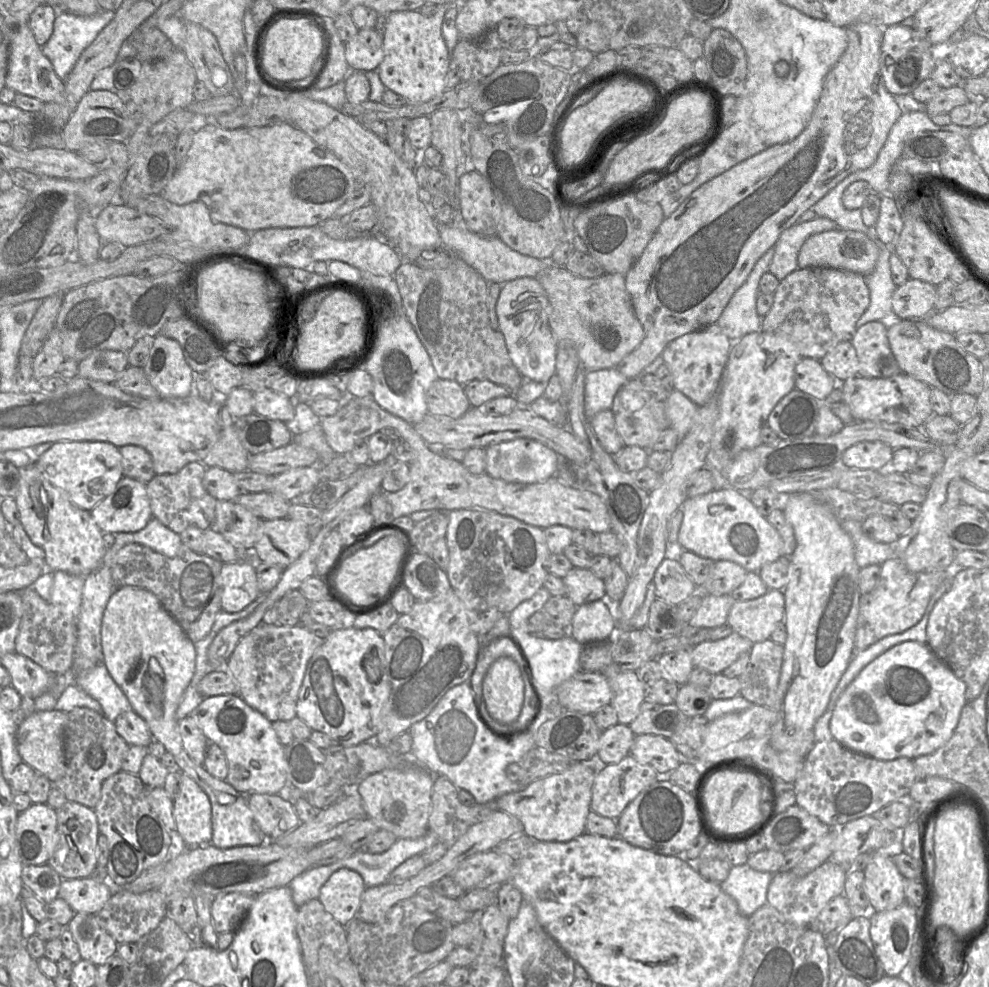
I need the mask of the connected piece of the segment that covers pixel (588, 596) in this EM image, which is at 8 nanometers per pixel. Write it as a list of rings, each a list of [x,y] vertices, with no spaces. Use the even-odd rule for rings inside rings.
[[[573,567],[562,579],[567,589],[566,596],[576,606],[606,599],[604,580],[597,577],[589,569]]]

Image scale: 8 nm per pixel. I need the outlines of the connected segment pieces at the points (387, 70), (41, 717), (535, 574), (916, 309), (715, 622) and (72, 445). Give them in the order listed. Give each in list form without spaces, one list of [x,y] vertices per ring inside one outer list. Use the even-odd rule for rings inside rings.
[[[454,4],[436,5],[439,5],[439,10],[430,17],[422,15],[418,10],[389,14],[383,36],[384,57],[377,71],[386,89],[401,95],[409,104],[427,102],[446,90],[449,51],[442,35],[442,23],[446,11]]]
[[[35,711],[18,726],[16,731],[16,746],[22,762],[32,767],[38,774],[48,778],[51,782],[61,779],[66,772],[64,754],[64,729],[68,721],[68,714],[63,711]]]
[[[460,509],[449,512],[446,532],[449,564],[446,570],[456,595],[478,613],[495,608],[509,615],[520,603],[530,599],[541,587],[549,573],[547,561],[550,551],[542,528],[524,523],[514,517],[490,510]]]
[[[909,279],[897,286],[892,296],[892,308],[901,319],[925,319],[935,310],[936,286]]]
[[[704,594],[701,606],[686,625],[715,628],[727,624],[729,611],[735,602],[730,595]]]
[[[57,442],[37,458],[35,465],[74,505],[86,511],[110,495],[123,477],[119,448],[108,442]]]

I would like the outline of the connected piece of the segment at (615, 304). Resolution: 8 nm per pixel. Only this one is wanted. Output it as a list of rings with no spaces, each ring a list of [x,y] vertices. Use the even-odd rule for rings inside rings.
[[[550,265],[536,278],[547,293],[549,326],[555,338],[558,342],[562,339],[575,342],[584,370],[616,367],[644,339],[644,328],[635,315],[626,290],[625,275],[583,278],[564,266]]]

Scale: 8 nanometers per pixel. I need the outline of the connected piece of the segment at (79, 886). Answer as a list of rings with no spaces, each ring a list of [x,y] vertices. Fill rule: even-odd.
[[[89,877],[63,879],[58,898],[65,900],[76,913],[96,914],[113,893],[109,882],[97,882]]]

